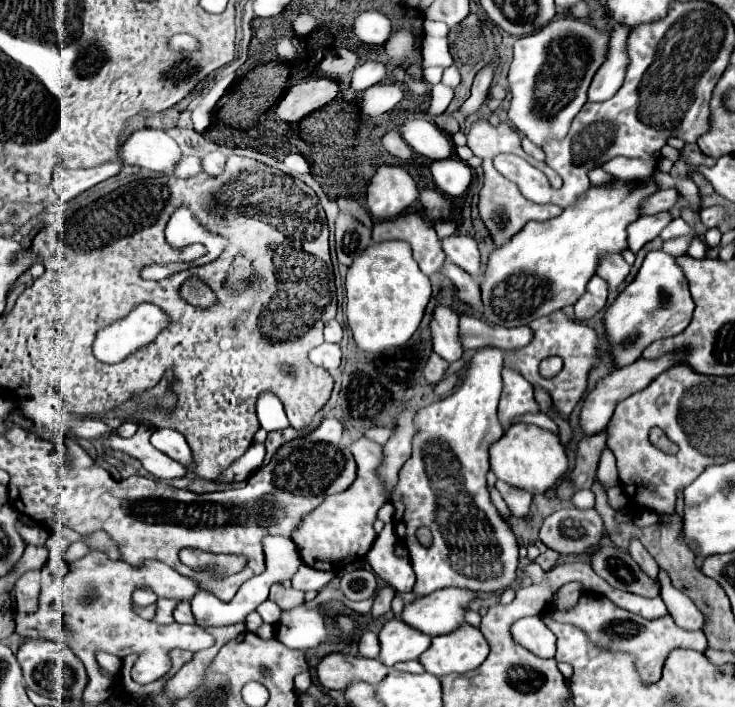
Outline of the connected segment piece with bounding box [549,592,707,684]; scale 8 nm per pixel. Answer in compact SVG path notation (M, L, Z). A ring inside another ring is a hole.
M583 592L579 598L579 604L569 612L551 610L549 614L557 622L567 622L585 630L585 634L589 634L589 642L597 642L597 646L605 646L605 650L621 650L621 652L633 654L633 658L637 658L637 674L641 676L641 682L645 684L653 684L661 678L663 662L673 648L693 648L697 652L707 650L707 638L701 630L697 632L683 630L673 622L671 616L645 620L633 612L627 612L615 606L609 598L595 592Z

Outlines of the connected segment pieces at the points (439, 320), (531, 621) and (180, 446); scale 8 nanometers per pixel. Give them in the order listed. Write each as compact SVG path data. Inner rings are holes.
M437 306L431 320L433 334L433 350L447 362L455 362L463 356L463 346L459 338L459 316L447 308Z
M527 616L517 620L511 626L511 634L517 640L517 644L525 646L529 652L541 656L541 658L553 658L555 656L555 634L541 622L539 616Z
M155 430L153 432L153 446L157 450L161 450L163 454L167 454L169 458L181 462L183 466L187 466L191 462L191 450L183 438L183 434L179 434L177 430Z

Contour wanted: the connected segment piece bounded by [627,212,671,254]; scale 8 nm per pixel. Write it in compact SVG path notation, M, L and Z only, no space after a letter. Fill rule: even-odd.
M659 212L653 216L637 218L627 226L627 248L637 254L647 242L659 236L659 232L671 222L669 212Z

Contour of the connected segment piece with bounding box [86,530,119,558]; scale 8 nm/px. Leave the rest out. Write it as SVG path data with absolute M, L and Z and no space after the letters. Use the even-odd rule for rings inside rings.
M100 530L92 534L86 541L90 549L100 550L105 552L111 558L117 558L117 544L111 537L104 531Z

